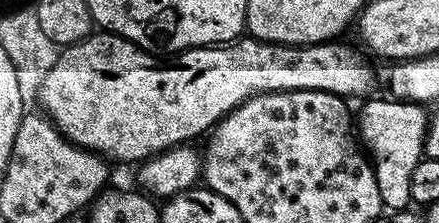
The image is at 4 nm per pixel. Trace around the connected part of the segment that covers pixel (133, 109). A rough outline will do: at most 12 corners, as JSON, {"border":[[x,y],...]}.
{"border":[[117,34],[60,51],[39,106],[140,164],[256,94],[364,99],[341,40],[245,36],[162,60]]}

